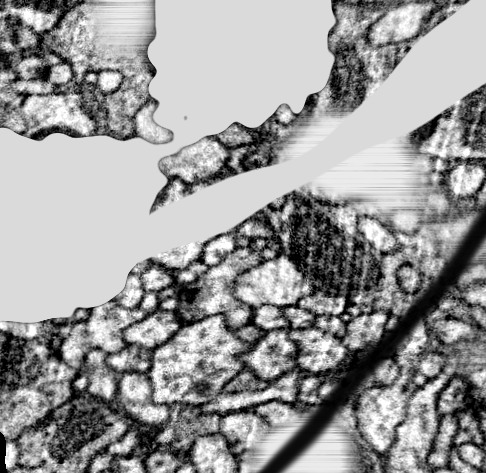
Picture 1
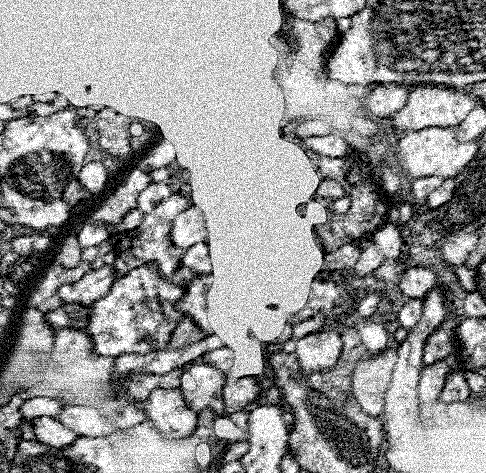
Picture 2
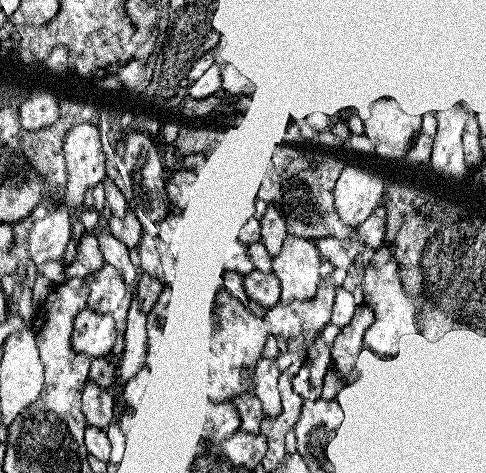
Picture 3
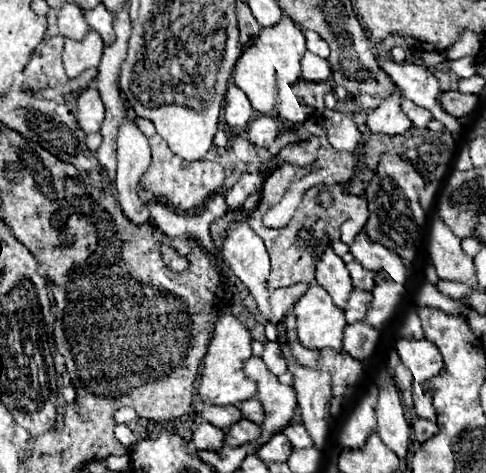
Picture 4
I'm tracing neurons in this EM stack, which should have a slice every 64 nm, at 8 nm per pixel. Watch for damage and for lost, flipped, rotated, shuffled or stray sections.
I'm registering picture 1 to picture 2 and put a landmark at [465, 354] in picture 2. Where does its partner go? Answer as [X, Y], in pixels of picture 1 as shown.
[482, 399]

